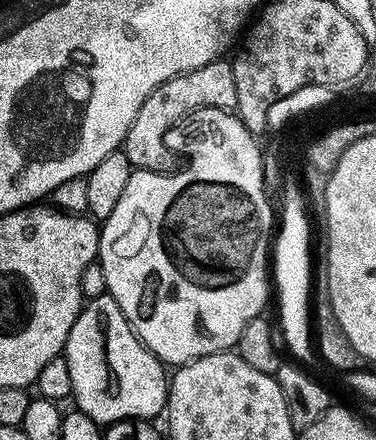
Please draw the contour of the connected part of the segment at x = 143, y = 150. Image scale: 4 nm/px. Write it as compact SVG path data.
M221 58L210 62L206 66L198 66L198 70L190 70L162 82L148 95L146 102L142 102L142 110L138 110L138 118L130 126L126 134L122 150L126 158L132 163L133 169L140 170L148 164L148 156L152 156L164 143L164 135L183 116L189 116L199 108L235 109L238 90L234 87L234 70L232 61Z

